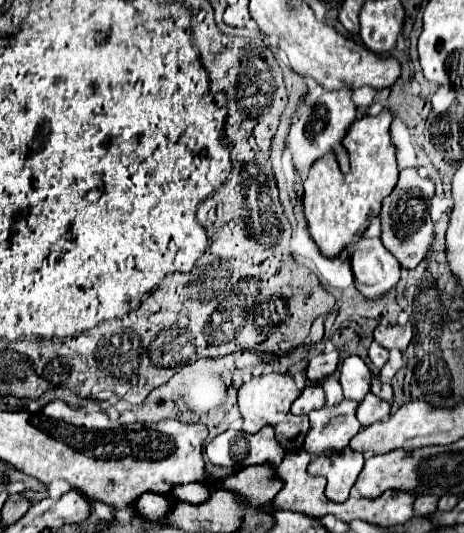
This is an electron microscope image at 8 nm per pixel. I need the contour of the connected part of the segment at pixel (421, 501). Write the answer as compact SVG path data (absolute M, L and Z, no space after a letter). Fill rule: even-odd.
M421 495L421 497L417 497L417 501L415 501L415 515L423 517L427 513L437 511L437 501L439 501L439 497L435 497L435 495Z

